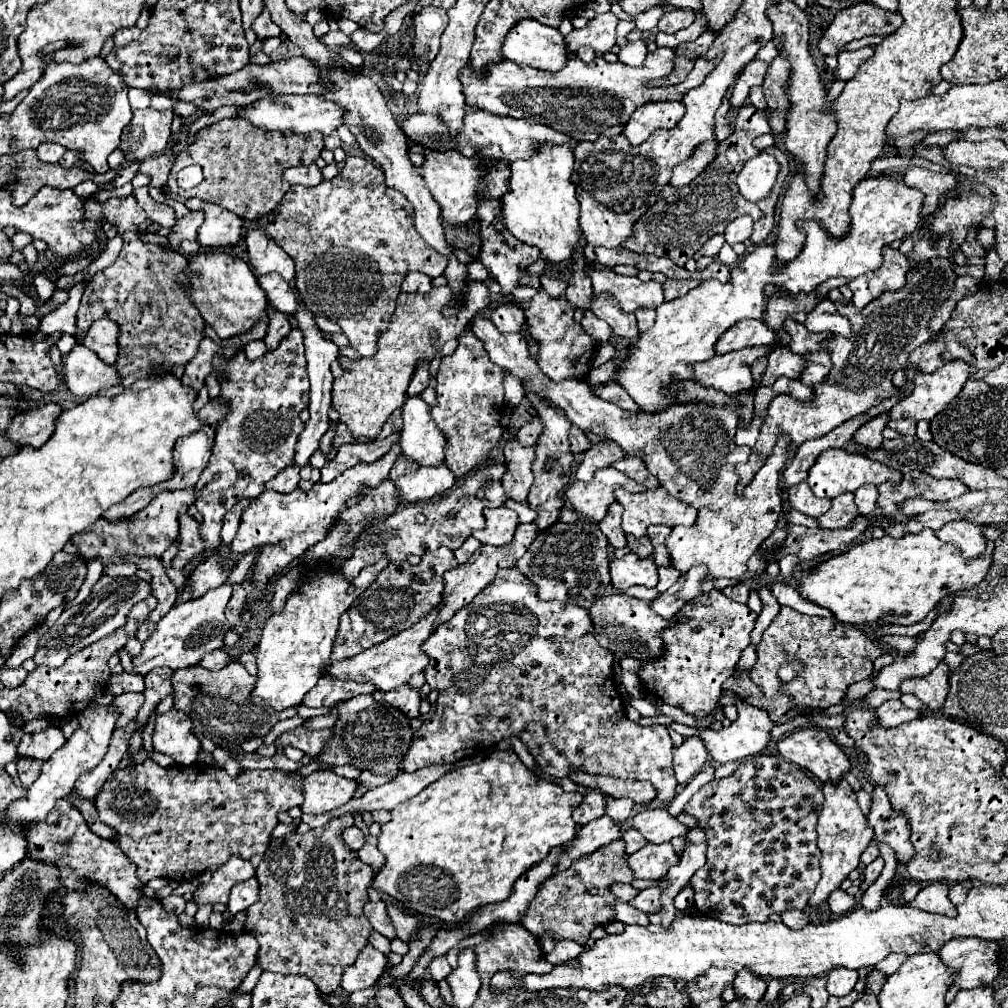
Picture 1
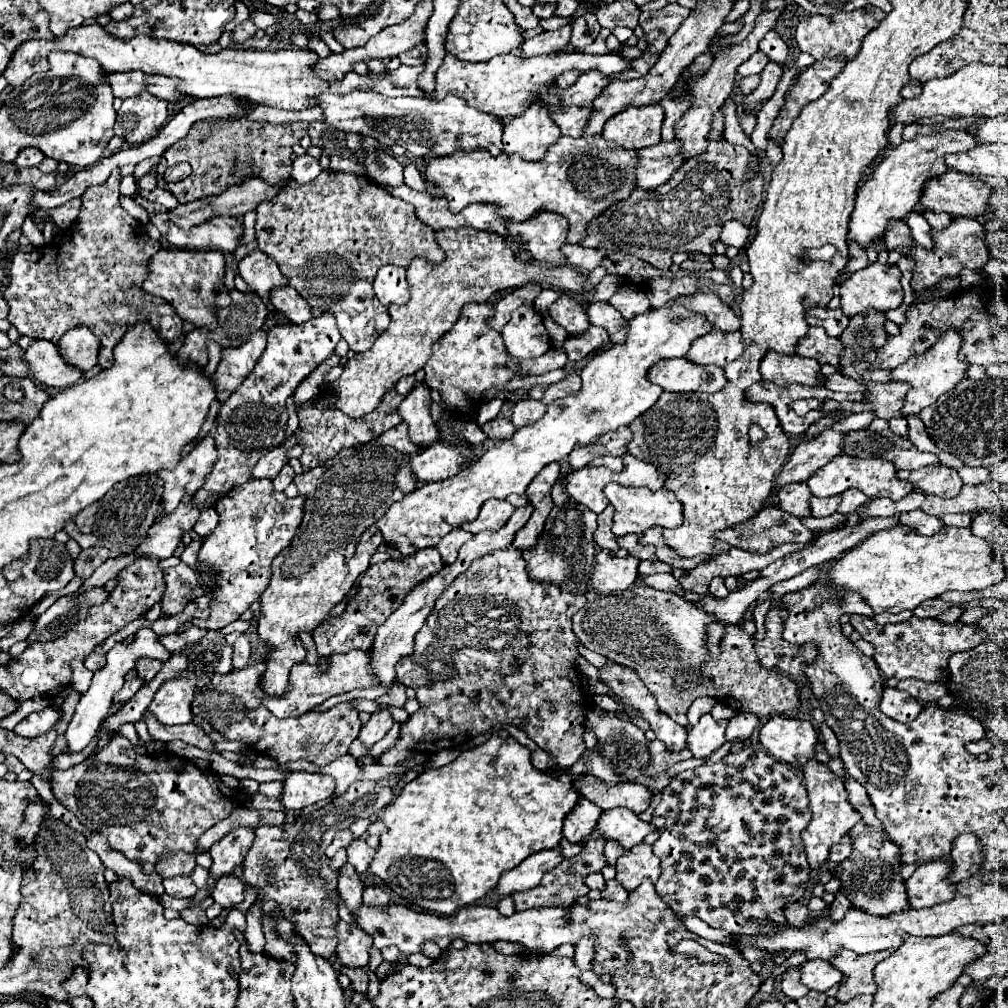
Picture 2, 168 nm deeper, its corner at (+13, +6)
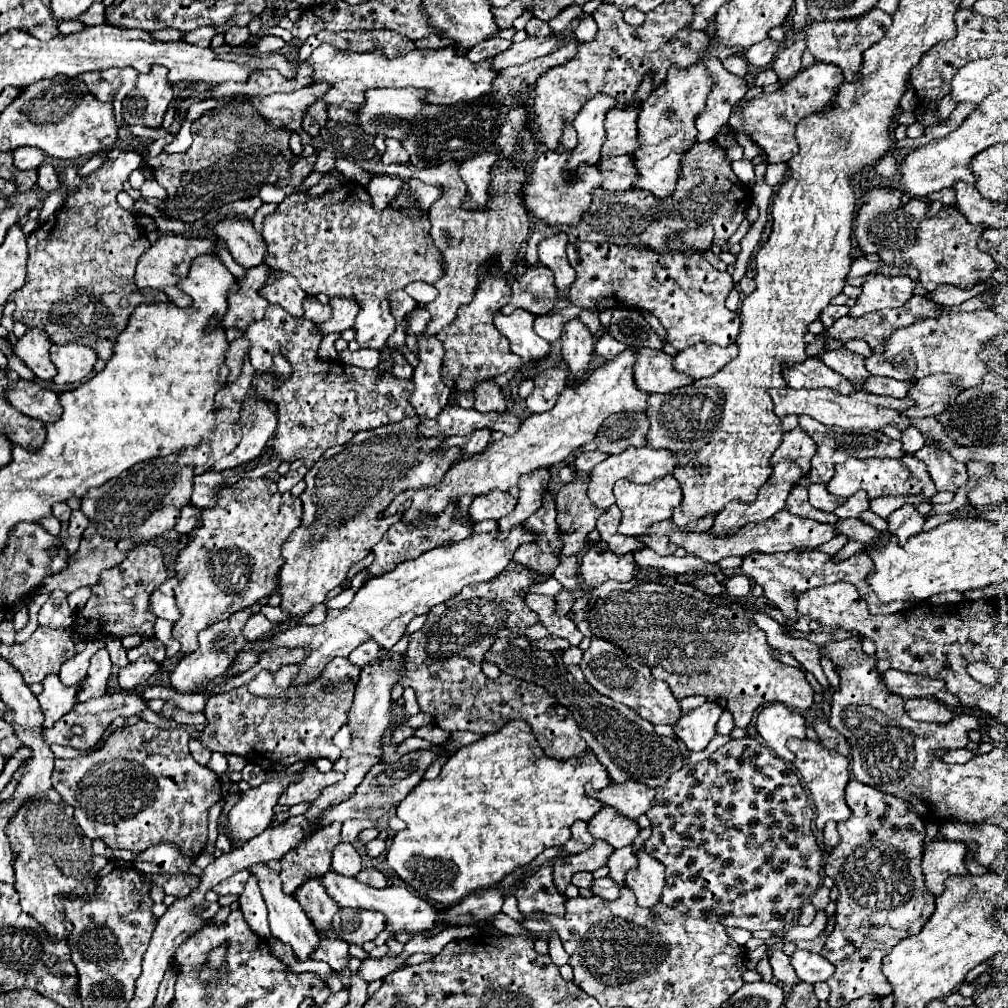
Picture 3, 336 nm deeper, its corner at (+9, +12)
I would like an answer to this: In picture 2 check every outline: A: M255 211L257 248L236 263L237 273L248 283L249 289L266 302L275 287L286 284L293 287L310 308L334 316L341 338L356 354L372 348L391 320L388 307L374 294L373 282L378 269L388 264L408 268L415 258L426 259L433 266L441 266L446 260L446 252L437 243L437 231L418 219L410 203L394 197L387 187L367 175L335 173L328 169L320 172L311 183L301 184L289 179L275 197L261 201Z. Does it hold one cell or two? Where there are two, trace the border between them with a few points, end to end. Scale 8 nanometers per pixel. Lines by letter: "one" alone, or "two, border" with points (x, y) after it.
A: two, border (257, 248), (266, 252), (273, 259), (287, 283)

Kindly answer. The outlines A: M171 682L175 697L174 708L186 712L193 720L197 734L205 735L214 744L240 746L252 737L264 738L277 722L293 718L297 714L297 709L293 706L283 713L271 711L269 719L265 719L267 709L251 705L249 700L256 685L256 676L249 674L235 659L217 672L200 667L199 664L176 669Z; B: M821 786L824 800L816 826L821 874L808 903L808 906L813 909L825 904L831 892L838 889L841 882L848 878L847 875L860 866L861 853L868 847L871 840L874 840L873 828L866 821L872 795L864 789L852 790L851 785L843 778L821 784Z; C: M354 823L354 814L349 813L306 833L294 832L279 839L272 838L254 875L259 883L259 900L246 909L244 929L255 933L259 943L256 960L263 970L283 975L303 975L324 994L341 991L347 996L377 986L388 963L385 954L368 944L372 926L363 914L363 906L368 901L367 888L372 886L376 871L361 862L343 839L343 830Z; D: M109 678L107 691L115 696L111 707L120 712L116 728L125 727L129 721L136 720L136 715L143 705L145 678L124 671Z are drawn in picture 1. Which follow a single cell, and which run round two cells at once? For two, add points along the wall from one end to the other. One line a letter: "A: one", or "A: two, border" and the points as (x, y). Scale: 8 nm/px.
A: one
B: two, border (854, 791), (853, 795), (858, 807), (865, 816)
C: two, border (368, 944), (358, 953), (354, 961), (343, 970), (339, 983), (341, 990)
D: two, border (142, 692), (127, 691), (115, 696)

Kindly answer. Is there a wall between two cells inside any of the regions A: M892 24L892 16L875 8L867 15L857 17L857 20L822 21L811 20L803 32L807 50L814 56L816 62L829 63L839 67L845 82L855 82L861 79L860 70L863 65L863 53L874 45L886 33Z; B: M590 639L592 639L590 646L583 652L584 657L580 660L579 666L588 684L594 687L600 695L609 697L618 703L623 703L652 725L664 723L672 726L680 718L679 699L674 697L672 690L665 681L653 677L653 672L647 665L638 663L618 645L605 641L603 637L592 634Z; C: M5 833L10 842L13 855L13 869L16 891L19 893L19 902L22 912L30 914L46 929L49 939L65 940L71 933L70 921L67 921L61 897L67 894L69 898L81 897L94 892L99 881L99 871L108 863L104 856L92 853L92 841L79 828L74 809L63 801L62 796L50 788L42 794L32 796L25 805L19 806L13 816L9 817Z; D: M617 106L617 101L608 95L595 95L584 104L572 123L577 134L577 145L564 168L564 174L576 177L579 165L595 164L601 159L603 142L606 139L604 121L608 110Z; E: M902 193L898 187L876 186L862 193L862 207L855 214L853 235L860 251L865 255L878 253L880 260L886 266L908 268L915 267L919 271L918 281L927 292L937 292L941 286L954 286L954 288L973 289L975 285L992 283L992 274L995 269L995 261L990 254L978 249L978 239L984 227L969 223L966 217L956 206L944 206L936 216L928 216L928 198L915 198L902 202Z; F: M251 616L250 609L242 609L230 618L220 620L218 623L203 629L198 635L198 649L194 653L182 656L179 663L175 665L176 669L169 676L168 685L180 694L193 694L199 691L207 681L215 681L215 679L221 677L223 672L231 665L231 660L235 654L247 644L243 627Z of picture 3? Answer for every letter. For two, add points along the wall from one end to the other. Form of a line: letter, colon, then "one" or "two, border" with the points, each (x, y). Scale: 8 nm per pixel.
A: one
B: one
C: one
D: one
E: one
F: one

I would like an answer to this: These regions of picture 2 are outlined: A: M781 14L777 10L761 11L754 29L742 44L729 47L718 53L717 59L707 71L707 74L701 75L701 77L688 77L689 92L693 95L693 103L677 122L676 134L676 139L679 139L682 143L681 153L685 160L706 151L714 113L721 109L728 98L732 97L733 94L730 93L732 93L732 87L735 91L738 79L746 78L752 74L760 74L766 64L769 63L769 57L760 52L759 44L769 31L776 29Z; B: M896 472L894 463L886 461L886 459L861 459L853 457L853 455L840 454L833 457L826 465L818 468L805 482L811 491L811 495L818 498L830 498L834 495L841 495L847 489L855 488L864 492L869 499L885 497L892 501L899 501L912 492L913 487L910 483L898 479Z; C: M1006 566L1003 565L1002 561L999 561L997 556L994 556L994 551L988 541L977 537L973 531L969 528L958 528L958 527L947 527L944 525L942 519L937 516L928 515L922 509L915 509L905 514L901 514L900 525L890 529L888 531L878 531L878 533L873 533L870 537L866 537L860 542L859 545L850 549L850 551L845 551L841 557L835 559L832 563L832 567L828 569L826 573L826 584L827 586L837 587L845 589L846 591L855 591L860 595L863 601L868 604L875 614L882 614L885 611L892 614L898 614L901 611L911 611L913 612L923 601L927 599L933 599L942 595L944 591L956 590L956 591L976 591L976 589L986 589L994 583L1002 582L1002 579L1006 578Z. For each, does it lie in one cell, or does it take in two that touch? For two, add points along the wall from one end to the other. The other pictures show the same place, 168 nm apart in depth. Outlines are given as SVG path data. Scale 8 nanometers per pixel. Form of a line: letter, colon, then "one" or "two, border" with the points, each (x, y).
A: two, border (758, 50), (736, 69), (736, 76), (738, 78)
B: one
C: two, border (900, 524), (903, 523), (917, 532), (926, 535), (938, 533), (947, 527)

